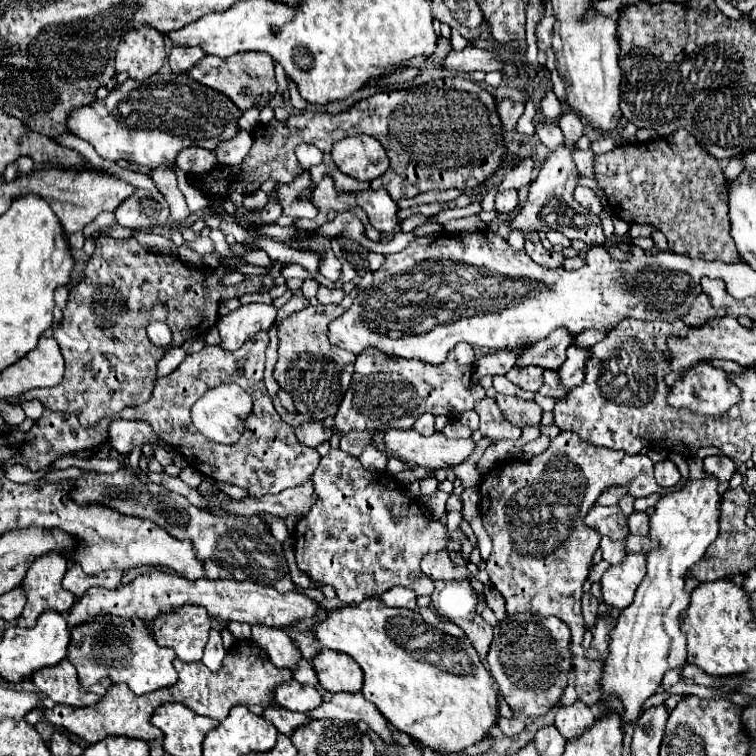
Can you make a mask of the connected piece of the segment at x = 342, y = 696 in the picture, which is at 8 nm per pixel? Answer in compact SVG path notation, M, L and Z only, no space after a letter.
M337 693L331 701L311 709L307 715L313 719L355 719L355 721L367 721L369 727L387 743L391 743L391 731L387 729L385 717L381 717L379 709L373 707L373 703L365 701L361 693Z

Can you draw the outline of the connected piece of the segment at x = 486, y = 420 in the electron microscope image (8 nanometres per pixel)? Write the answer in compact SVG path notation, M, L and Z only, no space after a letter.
M485 397L483 401L475 403L475 409L473 409L479 419L481 419L481 435L485 439L489 439L491 443L495 441L501 441L501 439L519 439L521 437L521 429L511 425L509 421L505 421L503 413L499 411L495 399L489 399Z

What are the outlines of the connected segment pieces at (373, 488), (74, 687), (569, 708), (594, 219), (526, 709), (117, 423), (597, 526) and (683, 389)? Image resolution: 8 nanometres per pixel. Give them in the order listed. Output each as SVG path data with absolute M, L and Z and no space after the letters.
M331 449L321 457L311 481L317 501L295 527L295 557L301 571L317 583L331 585L337 597L347 605L357 605L367 595L379 597L397 585L409 587L417 595L433 593L433 583L423 575L419 563L425 553L447 549L449 531L441 521L427 519L419 501L411 499L393 477L379 477L365 471L357 457L351 457L341 449Z
M63 659L59 665L53 665L49 669L39 669L37 673L33 673L31 681L53 703L73 705L73 707L89 707L101 699L95 693L81 693L79 691L77 671L73 669L73 665L67 659Z
M575 701L573 705L561 705L555 717L555 727L559 729L559 733L567 739L579 737L589 725L593 725L595 717L591 713L591 709L587 705L583 705L583 701Z
M561 147L553 151L541 171L539 177L531 183L529 187L529 197L521 211L511 219L509 229L511 231L521 231L523 235L537 231L537 233L549 233L549 231L559 231L567 239L583 239L587 245L603 245L607 239L601 229L601 219L593 213L587 213L583 205L577 205L573 199L573 189L577 187L577 167L571 159L571 151L567 147Z
M557 617L547 619L505 619L493 629L493 645L487 655L489 671L495 677L499 691L517 717L541 717L557 705L567 687L567 675L571 671L569 627Z
M115 419L109 425L109 443L121 455L127 455L135 447L143 447L147 443L161 443L161 441L157 441L153 429L149 429L149 425L145 425L143 421Z
M595 505L587 517L585 523L595 529L599 535L607 535L613 541L621 541L629 535L629 527L627 527L627 517L621 513L619 505L611 505L611 507L601 507Z
M697 363L669 393L669 405L715 417L723 415L737 401L739 389L729 381L729 373L703 363Z

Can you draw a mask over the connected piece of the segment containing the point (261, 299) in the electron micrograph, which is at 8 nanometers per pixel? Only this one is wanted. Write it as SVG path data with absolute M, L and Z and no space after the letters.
M247 293L247 295L241 295L239 297L241 305L247 305L247 303L271 303L271 295L269 293Z

